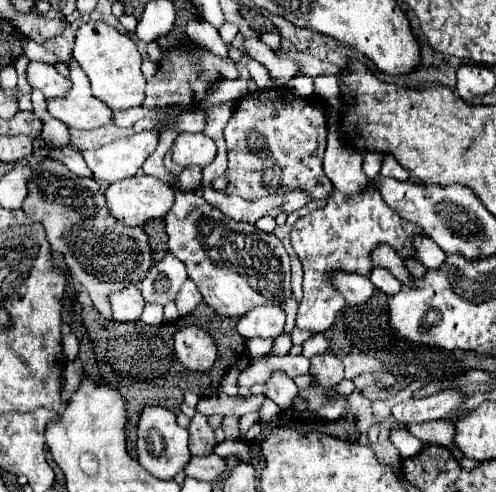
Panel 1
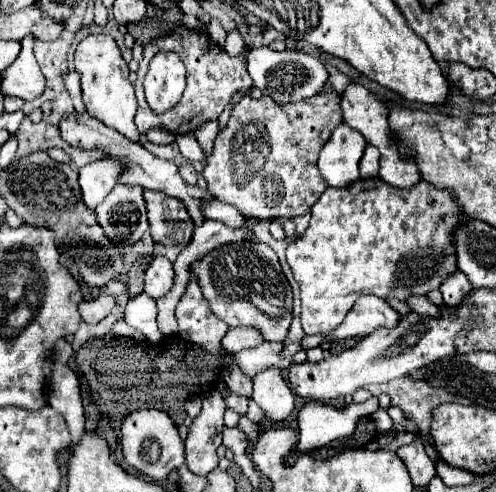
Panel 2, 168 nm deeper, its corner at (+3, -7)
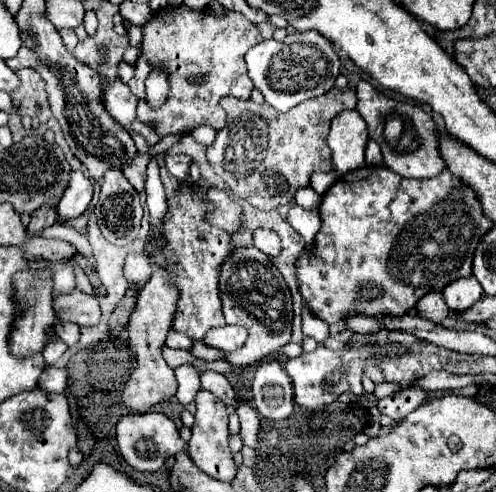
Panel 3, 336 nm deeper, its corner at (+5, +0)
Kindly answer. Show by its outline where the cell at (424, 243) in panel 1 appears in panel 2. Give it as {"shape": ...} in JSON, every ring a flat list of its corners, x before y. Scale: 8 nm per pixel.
{"shape":[[454,272,454,276,448,276,442,284,440,284,440,292,444,296,444,302,448,306,456,306,462,302,462,296,472,290,468,278,462,272]]}

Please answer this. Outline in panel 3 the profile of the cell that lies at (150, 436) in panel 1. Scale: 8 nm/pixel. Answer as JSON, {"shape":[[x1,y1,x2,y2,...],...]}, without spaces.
{"shape":[[142,413,122,417,116,425,116,441,124,461,136,471,158,471,166,463,166,459,174,457,186,447,172,419,168,419,162,413]]}

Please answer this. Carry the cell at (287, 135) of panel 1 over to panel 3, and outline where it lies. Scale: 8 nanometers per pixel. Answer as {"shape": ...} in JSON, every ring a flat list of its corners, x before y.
{"shape":[[346,87,346,89,332,89,332,93,326,93,316,99,308,99,288,113,280,113,272,109,268,103,256,105,252,99,242,101,236,97,222,97,220,99,222,109,228,113,226,127,218,131,216,141,208,147,208,161,214,167,214,171,228,183,230,191,246,199,248,203,256,205,262,211,272,211,278,207,286,207,292,203,294,193,300,187,306,187,310,183,310,175,314,171,332,171,332,151,328,151,328,129,330,121,344,109,354,109,356,107,356,89]]}

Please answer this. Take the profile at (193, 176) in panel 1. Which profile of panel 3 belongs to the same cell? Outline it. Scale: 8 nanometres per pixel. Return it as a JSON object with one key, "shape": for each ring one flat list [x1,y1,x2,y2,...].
{"shape":[[166,153,164,155,164,165,166,165,168,173,174,175,178,181,188,179,188,163,190,163,188,155,176,155,176,153]]}

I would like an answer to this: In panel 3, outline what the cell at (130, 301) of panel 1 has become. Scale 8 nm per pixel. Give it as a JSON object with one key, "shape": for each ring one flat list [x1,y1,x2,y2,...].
{"shape":[[72,291,58,295,54,299,56,317,62,321,72,321,76,325,96,325,100,321,100,307,92,295,82,291]]}

